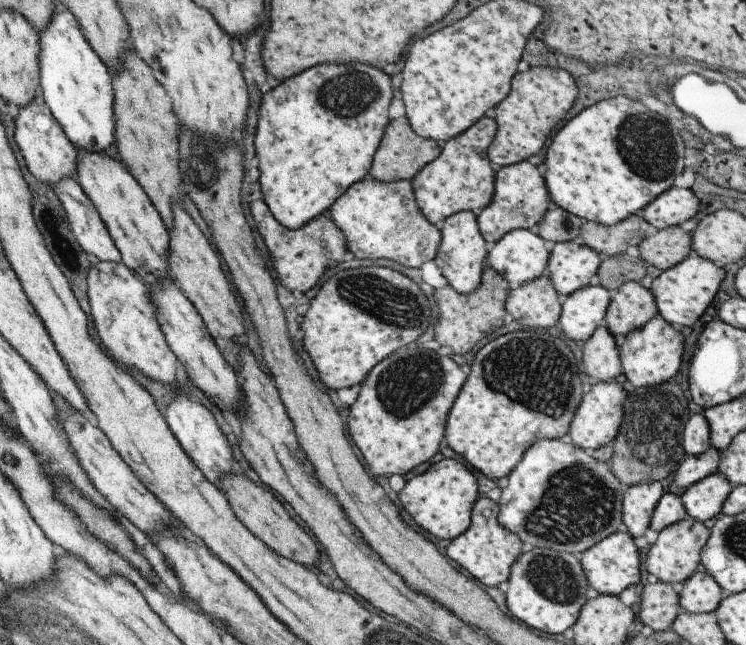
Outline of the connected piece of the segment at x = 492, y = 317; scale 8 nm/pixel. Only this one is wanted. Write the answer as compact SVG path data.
M485 264L482 271L482 284L470 294L460 294L450 285L445 288L437 288L434 292L434 300L438 306L438 321L434 322L434 334L436 344L450 346L454 354L466 354L472 350L477 342L480 342L487 334L492 334L500 326L509 321L506 312L506 298L512 289L508 278L496 272L490 265Z

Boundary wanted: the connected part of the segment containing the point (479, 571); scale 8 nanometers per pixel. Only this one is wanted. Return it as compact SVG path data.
M479 496L472 507L470 528L464 534L452 539L445 549L450 560L458 562L467 574L486 586L498 586L506 582L510 578L510 570L518 554L521 555L522 550L526 550L522 548L525 546L522 540L518 540L516 534L512 534L508 528L504 528L498 522L498 514L500 514L498 502L486 496Z

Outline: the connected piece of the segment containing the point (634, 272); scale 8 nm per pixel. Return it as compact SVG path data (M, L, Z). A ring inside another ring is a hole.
M624 253L602 261L597 275L600 286L614 294L625 282L640 282L646 276L646 266L641 258Z

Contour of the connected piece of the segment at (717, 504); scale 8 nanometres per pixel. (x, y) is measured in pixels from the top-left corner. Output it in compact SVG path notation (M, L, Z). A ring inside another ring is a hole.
M716 471L689 486L681 495L682 504L690 517L706 522L718 516L730 491L726 476Z

